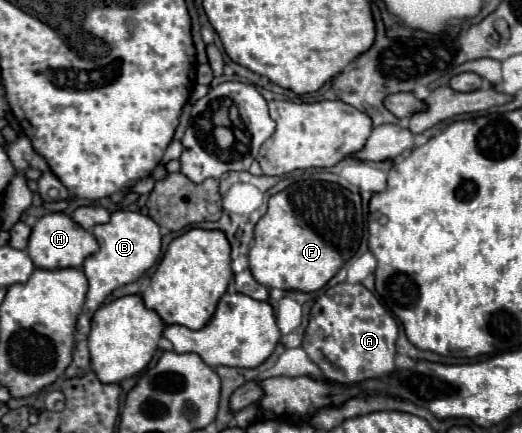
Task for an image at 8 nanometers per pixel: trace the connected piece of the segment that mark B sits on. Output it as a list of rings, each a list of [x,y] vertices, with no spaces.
[[[116,210],[110,214],[110,222],[108,224],[98,224],[94,226],[92,234],[96,236],[100,250],[92,256],[88,256],[84,260],[84,274],[88,276],[90,288],[86,294],[86,304],[84,304],[84,314],[78,316],[78,324],[76,330],[80,334],[88,334],[90,332],[90,318],[96,312],[96,308],[104,302],[104,298],[128,284],[138,280],[148,268],[154,266],[156,258],[160,256],[160,246],[162,246],[162,234],[160,234],[160,226],[150,218],[144,216],[140,212],[130,212],[130,210]]]

